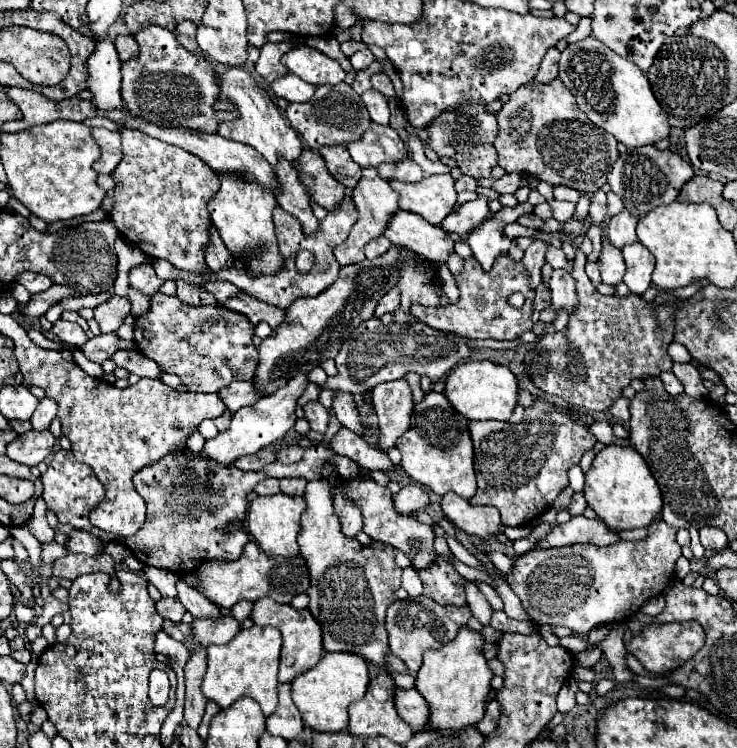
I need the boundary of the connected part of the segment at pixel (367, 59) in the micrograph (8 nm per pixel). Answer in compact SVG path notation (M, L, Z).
M363 48L363 50L359 50L359 52L355 52L351 56L351 64L355 68L359 68L359 70L365 70L373 60L375 60L375 56L373 56L373 52L369 48Z

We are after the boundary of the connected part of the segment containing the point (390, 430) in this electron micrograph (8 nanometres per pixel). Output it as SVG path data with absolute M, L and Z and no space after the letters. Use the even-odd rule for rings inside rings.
M399 378L383 382L371 390L373 406L379 416L379 444L377 448L389 452L395 442L409 428L409 416L413 410L413 396L409 384Z

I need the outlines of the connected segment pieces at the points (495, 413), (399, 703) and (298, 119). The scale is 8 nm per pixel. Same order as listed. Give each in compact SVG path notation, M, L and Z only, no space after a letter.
M469 360L449 372L445 394L453 408L469 420L509 420L517 406L519 384L507 366L493 364L489 360Z
M397 690L395 692L395 706L399 716L415 730L425 730L427 728L427 716L431 716L427 708L427 700L419 696L419 692L413 690Z
M341 82L339 86L317 86L315 96L309 102L289 104L285 110L285 118L315 152L319 152L319 148L323 146L347 146L351 142L357 142L371 124L361 96L353 92L353 88L345 82Z

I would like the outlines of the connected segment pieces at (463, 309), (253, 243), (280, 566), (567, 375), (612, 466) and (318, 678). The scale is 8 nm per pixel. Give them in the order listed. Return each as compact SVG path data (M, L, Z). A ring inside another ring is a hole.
M505 254L499 256L499 260L495 260L491 272L483 272L479 268L477 260L465 260L465 270L463 274L457 278L457 286L461 290L459 302L457 304L449 304L449 306L441 306L441 308L423 308L423 306L415 306L411 312L413 316L437 330L443 332L455 332L459 336L465 338L493 338L493 340L515 340L519 338L525 330L531 330L533 320L531 320L531 302L535 298L535 292L527 286L527 272L523 268L523 264L515 264L511 262ZM513 292L521 292L525 296L525 304L521 310L509 306L507 298Z
M219 174L219 178L221 186L217 196L209 204L209 216L231 256L241 262L251 276L271 276L283 270L285 260L279 252L273 226L273 208L277 206L275 196L259 184L247 184L245 180L231 174Z
M253 540L247 542L247 546L245 546L239 560L235 560L235 562L211 560L211 562L205 562L195 574L183 576L183 580L189 586L195 586L195 578L199 578L203 582L205 596L211 602L215 602L215 604L219 604L223 608L231 608L233 604L237 604L241 600L255 602L255 600L265 598L265 596L273 598L279 604L289 604L297 594L307 592L307 588L311 584L307 564L303 562L303 556L295 556L293 560L271 558Z
M577 250L571 270L577 286L577 308L569 316L567 328L543 334L531 344L523 364L525 374L545 394L557 396L585 412L605 412L633 378L657 378L661 372L671 370L673 360L667 354L667 346L673 342L673 314L679 306L677 302L647 302L635 294L627 294L625 298L603 296L587 278L585 262L587 256Z
M605 446L593 460L591 470L585 474L585 498L597 516L611 528L631 530L647 528L659 516L663 508L659 486L651 476L647 462L631 446Z
M327 652L321 662L297 676L293 686L293 702L301 712L307 726L319 732L341 732L347 730L347 708L351 702L359 700L369 684L367 662L351 652Z

